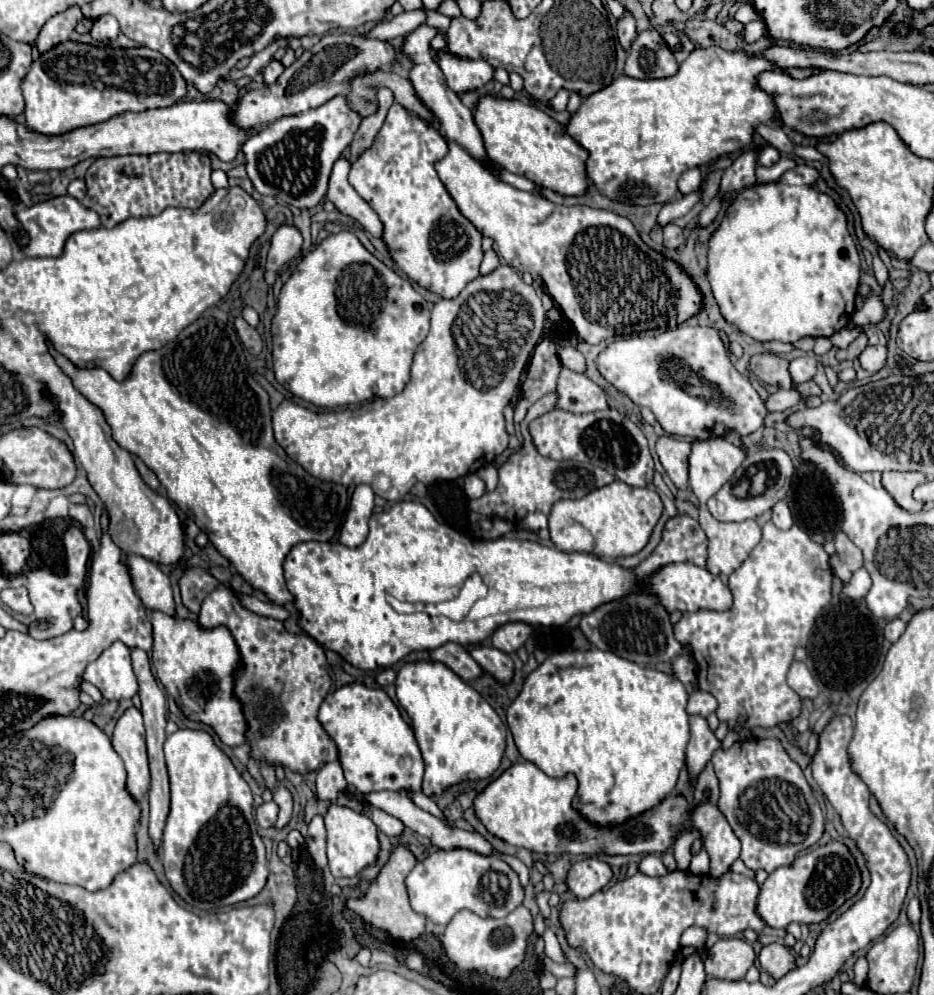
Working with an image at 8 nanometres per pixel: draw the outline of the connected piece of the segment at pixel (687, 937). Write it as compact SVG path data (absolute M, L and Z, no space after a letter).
M687 928L681 936L681 946L701 946L707 940L707 932L703 928Z

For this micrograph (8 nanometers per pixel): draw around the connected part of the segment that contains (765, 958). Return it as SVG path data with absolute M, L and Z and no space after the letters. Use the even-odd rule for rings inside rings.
M769 944L769 946L763 946L761 952L759 952L759 964L775 978L783 978L787 972L795 970L795 958L791 956L789 948L785 948L783 944Z

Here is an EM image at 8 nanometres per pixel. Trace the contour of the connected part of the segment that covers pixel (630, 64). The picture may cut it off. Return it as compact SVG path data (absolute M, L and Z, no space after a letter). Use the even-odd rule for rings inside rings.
M645 30L631 44L625 74L631 78L667 78L677 72L679 64L671 48L655 30Z

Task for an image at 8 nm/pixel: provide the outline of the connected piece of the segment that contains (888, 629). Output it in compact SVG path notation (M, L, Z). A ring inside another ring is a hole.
M895 618L895 620L889 620L887 622L887 626L885 626L885 638L889 640L889 642L897 642L899 640L899 636L903 634L903 630L905 630L905 622L901 622L899 618Z

